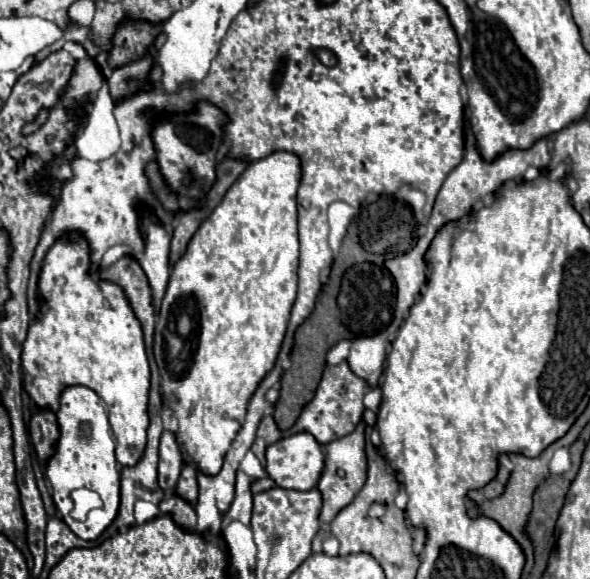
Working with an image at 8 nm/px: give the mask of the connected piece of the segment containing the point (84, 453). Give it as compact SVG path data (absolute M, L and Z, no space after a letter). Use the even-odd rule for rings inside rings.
M65 386L59 398L59 410L57 410L57 424L59 424L59 438L55 442L55 454L47 460L45 466L45 476L51 484L53 490L53 502L63 518L63 522L83 540L97 540L101 532L115 520L119 512L119 500L121 500L121 490L119 490L119 478L121 478L121 468L115 458L115 438L111 434L111 424L107 418L107 412L103 408L101 398L87 386ZM81 424L91 424L91 426L101 426L101 432L93 434L91 440L81 438L79 426ZM77 488L89 488L97 492L103 500L103 510L95 510L93 518L87 518L85 522L73 520L71 518L71 492Z

